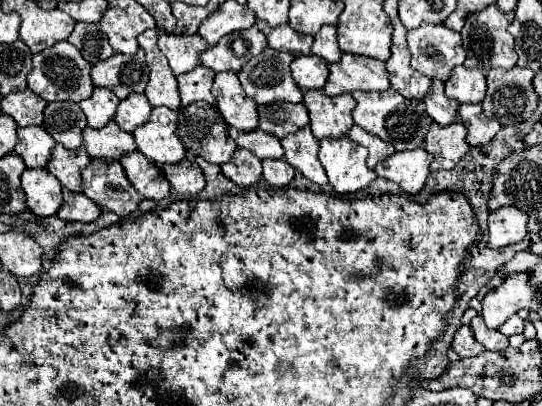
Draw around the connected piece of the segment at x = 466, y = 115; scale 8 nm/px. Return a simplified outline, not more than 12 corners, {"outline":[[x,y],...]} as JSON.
{"outline":[[481,103],[459,105],[467,127],[467,143],[489,143],[501,129],[499,121],[483,113]]}

